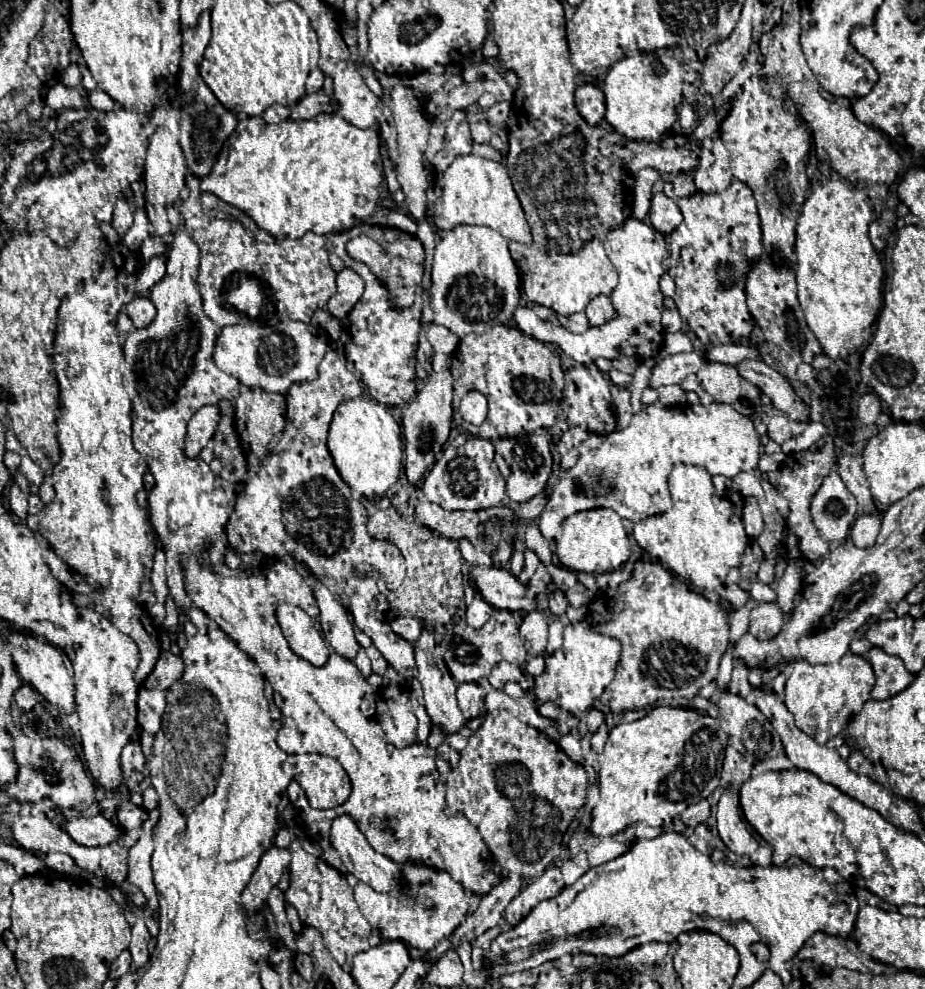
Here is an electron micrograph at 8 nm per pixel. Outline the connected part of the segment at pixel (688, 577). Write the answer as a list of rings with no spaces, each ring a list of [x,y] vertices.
[[[677,465],[669,473],[669,491],[673,509],[667,513],[647,517],[633,525],[635,543],[647,551],[655,561],[663,563],[673,575],[695,589],[715,589],[729,569],[739,567],[749,537],[741,523],[743,503],[719,497],[711,477],[695,465]]]

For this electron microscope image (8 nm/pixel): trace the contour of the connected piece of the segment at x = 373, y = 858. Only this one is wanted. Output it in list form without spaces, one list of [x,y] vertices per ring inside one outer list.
[[[337,815],[337,819],[331,825],[331,845],[337,850],[347,850],[347,857],[351,859],[347,871],[357,881],[369,883],[375,891],[387,891],[387,893],[399,893],[401,891],[401,887],[399,887],[399,865],[393,859],[389,859],[387,855],[377,853],[367,843],[365,835],[359,831],[357,821],[351,815]]]

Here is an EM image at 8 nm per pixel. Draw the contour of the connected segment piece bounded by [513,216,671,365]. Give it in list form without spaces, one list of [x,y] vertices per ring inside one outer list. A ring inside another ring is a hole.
[[[629,216],[621,227],[615,227],[613,231],[607,233],[603,245],[605,245],[607,257],[611,259],[619,275],[619,283],[609,295],[617,313],[609,323],[599,325],[599,327],[589,327],[585,333],[575,335],[575,333],[569,333],[561,325],[553,325],[551,321],[541,321],[529,307],[517,307],[513,313],[517,327],[525,331],[525,335],[541,343],[559,345],[565,351],[565,355],[569,355],[573,361],[581,365],[593,365],[593,361],[601,357],[615,359],[617,353],[623,353],[631,347],[635,347],[637,357],[647,357],[649,343],[651,343],[651,355],[655,355],[655,351],[659,351],[663,345],[664,330],[662,323],[659,323],[663,295],[657,283],[659,283],[659,277],[671,265],[671,257],[665,247],[663,235],[653,229],[651,221],[645,223],[645,221],[637,221]]]

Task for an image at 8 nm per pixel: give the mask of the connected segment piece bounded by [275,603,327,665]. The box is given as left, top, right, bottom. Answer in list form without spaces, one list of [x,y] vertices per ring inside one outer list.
[[[277,603],[275,615],[279,627],[287,633],[289,647],[301,655],[301,659],[313,665],[323,665],[327,659],[327,647],[317,629],[311,625],[311,617],[301,607],[289,603]]]

